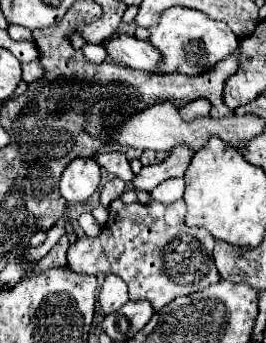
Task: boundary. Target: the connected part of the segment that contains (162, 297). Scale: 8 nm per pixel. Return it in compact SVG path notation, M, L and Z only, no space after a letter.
M113 201L109 207L109 221L97 237L77 237L67 251L67 265L75 273L85 275L119 275L128 287L131 301L147 299L155 311L171 303L179 295L201 291L221 277L213 263L215 239L199 227L185 225L185 203L171 205L157 203L123 203Z

